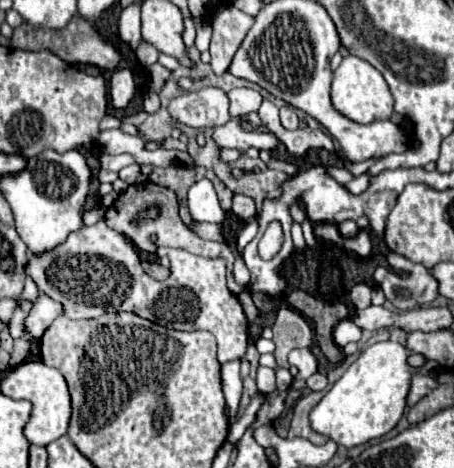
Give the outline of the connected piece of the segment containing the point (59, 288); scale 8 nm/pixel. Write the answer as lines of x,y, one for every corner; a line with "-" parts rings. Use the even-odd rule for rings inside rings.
101,219
69,235
57,251
31,257
25,271
33,277
39,291
65,305
65,315
71,319
93,319
105,313
131,311
167,329
209,331
217,337
221,363
243,359
249,345
247,317
239,299
227,289
225,262
219,258
193,257
181,249
171,250
169,262
170,275
165,281
151,279
141,269
133,243
109,229

